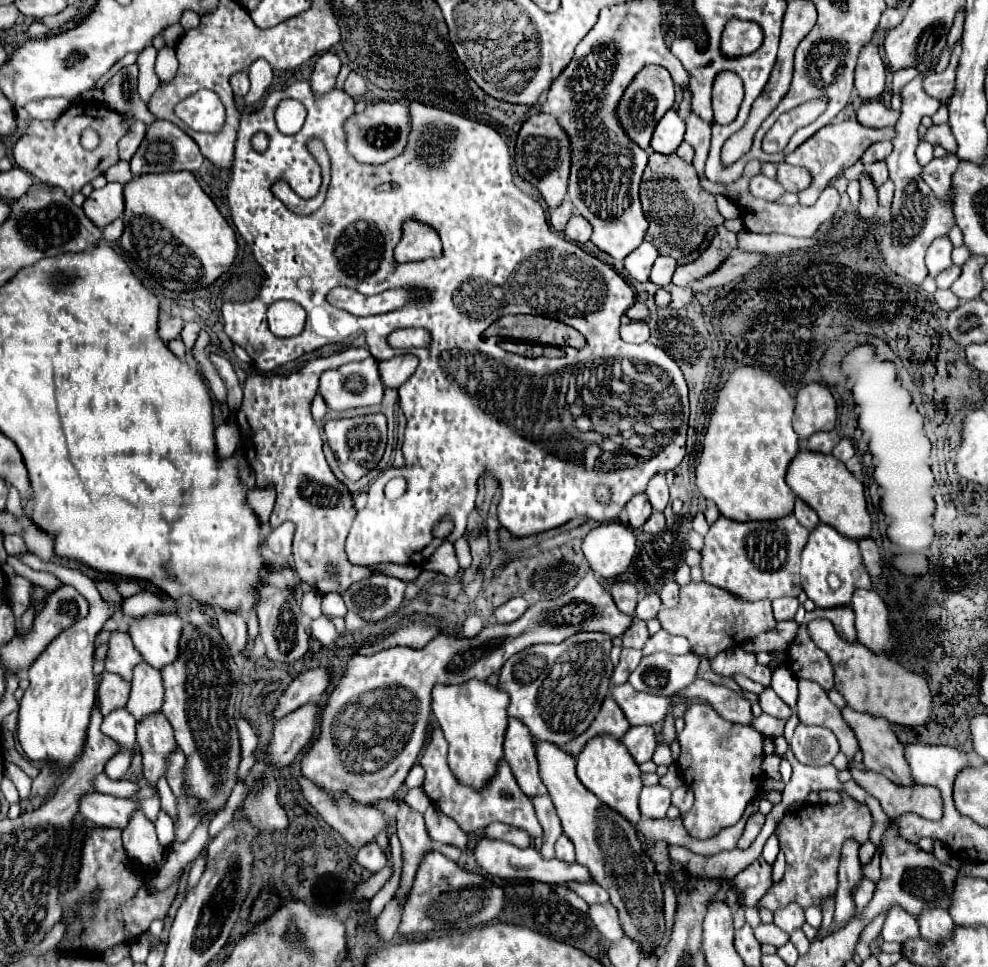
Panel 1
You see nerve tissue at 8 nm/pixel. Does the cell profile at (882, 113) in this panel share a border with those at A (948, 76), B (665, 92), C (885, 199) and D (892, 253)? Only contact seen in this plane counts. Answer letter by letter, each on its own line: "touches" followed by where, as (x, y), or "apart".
A: apart
B: apart
C: apart
D: touches (898, 118)

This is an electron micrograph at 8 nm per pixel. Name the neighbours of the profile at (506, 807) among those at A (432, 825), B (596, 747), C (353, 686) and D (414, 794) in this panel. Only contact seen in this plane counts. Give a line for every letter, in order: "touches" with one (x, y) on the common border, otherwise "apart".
A: touches (451, 819)
B: apart
C: touches (425, 744)
D: touches (427, 796)

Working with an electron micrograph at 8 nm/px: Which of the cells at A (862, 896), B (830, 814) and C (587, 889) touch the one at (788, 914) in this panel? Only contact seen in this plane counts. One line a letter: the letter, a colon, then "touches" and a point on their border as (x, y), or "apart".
A: apart
B: touches (789, 903)
C: apart

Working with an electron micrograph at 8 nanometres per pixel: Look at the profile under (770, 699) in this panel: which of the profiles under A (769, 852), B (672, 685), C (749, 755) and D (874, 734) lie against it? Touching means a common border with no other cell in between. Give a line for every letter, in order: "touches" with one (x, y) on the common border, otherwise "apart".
A: apart
B: apart
C: apart
D: apart

